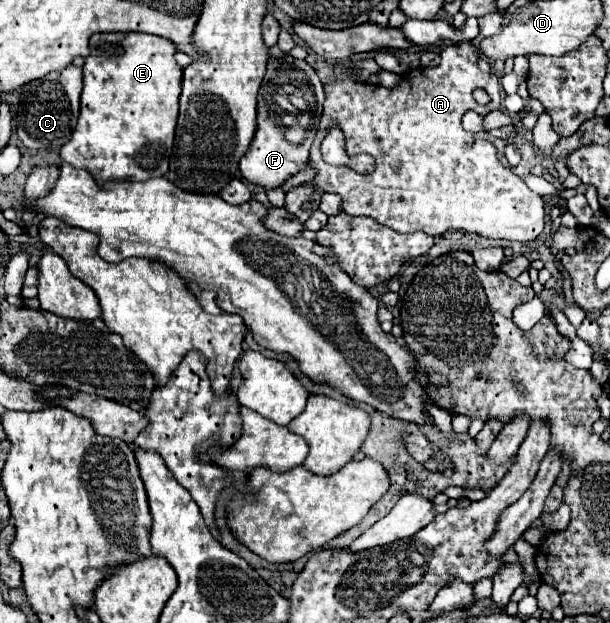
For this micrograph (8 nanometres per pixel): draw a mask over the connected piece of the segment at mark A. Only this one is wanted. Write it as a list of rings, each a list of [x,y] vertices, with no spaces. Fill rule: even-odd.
[[[455,42],[441,52],[441,64],[435,68],[415,68],[401,76],[401,82],[395,88],[383,88],[379,84],[361,82],[355,74],[343,72],[335,74],[333,80],[325,84],[325,106],[319,130],[315,134],[307,166],[315,170],[311,186],[319,192],[335,192],[341,196],[341,210],[351,216],[371,216],[379,224],[385,224],[397,232],[415,232],[421,230],[431,236],[441,236],[447,230],[465,230],[475,232],[485,238],[499,240],[517,240],[529,242],[537,238],[543,230],[545,204],[543,198],[527,188],[527,184],[497,156],[497,150],[491,140],[475,138],[471,132],[465,132],[461,126],[461,116],[465,110],[475,110],[487,114],[489,110],[499,108],[499,80],[493,72],[481,72],[477,68],[479,52],[471,42]],[[483,88],[489,96],[489,104],[477,104],[473,90]],[[331,122],[337,122],[345,134],[347,156],[369,154],[375,158],[375,170],[369,174],[359,174],[347,166],[325,164],[319,152],[321,138]]]

